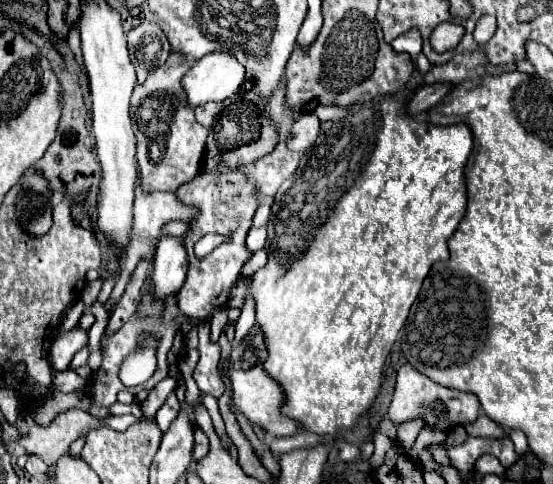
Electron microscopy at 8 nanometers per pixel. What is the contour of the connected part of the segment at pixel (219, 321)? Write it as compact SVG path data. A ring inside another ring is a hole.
M228 307L214 309L212 315L210 315L210 319L208 319L208 323L210 323L210 341L212 343L218 343L218 337L220 337L222 329L228 323Z

